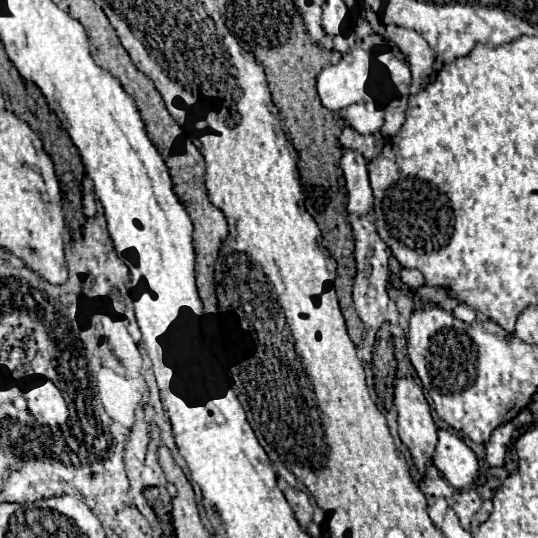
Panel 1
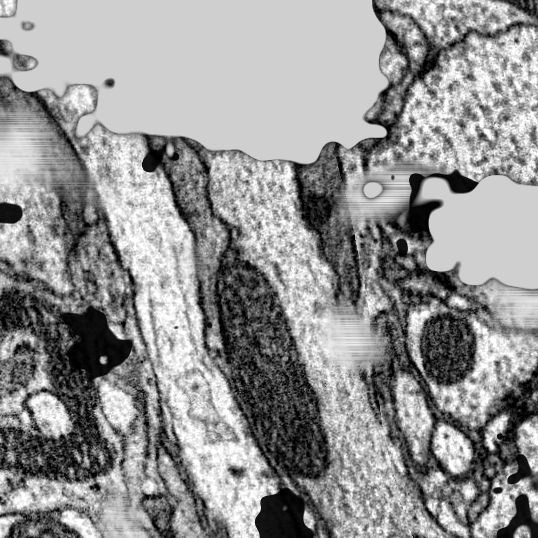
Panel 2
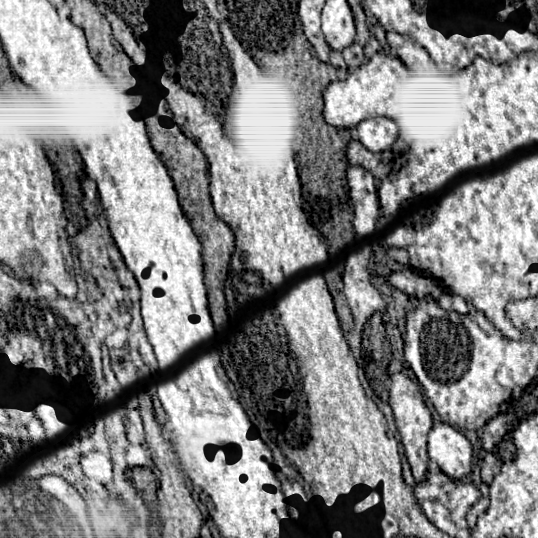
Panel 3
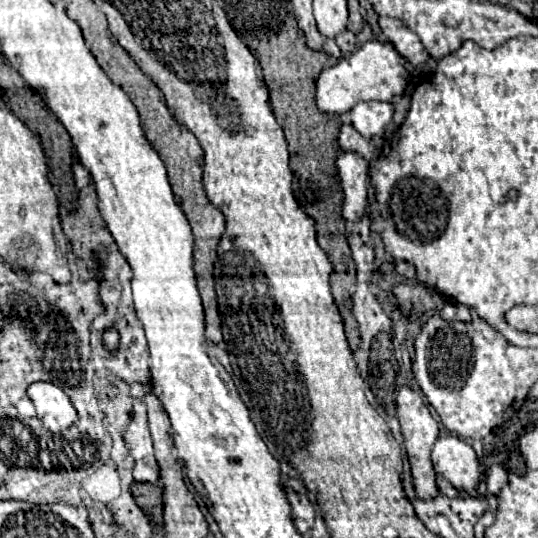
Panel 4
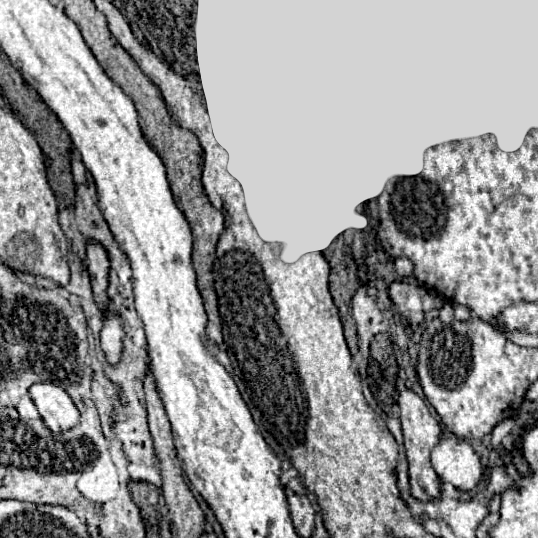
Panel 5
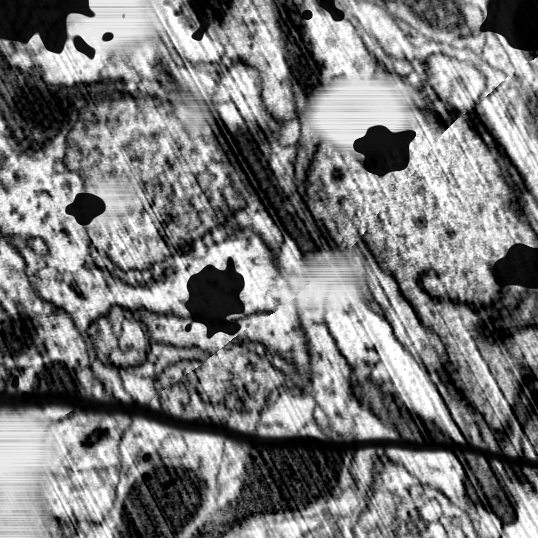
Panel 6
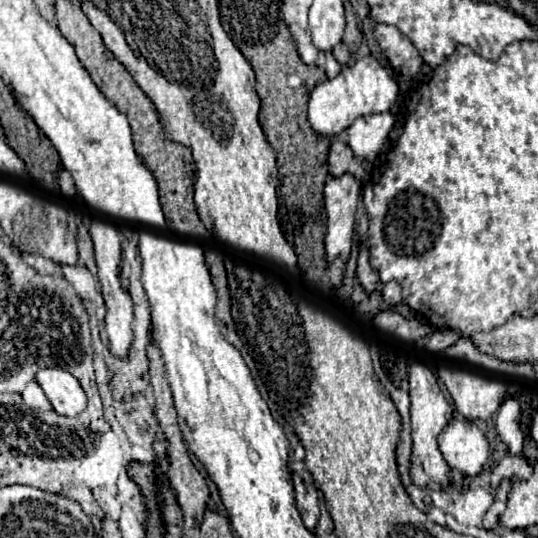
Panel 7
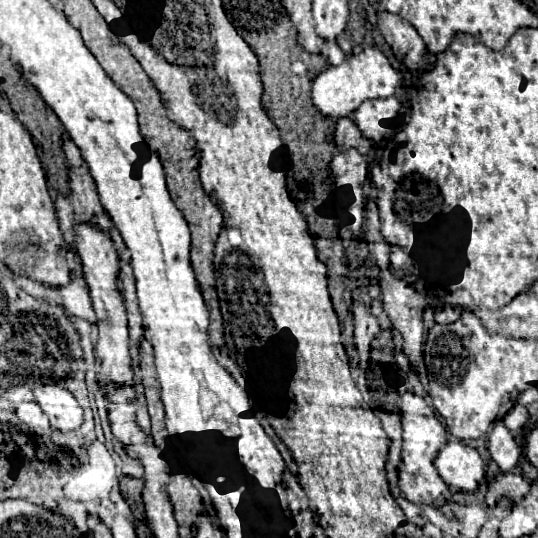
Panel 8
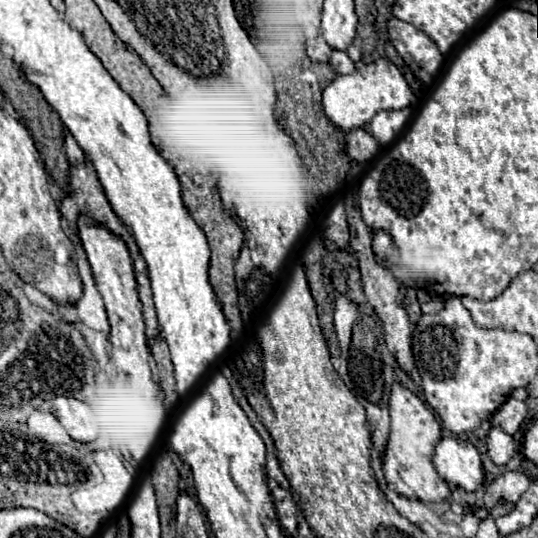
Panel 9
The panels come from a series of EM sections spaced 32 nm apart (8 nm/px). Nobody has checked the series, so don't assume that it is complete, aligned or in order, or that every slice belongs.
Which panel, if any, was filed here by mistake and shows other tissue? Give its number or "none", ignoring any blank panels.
6

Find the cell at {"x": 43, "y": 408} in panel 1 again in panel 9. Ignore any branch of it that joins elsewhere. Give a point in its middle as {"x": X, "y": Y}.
{"x": 81, "y": 423}

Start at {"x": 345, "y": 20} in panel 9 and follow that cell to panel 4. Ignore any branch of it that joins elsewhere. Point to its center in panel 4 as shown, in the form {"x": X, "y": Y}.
{"x": 330, "y": 7}

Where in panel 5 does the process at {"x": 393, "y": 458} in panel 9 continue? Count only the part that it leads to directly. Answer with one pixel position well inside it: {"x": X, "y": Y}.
{"x": 421, "y": 433}

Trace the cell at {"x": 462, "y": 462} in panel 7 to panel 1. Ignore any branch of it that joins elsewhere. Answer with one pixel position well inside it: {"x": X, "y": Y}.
{"x": 456, "y": 462}

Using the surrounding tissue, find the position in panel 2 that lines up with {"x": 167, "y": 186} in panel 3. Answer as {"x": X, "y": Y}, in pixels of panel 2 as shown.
{"x": 164, "y": 187}

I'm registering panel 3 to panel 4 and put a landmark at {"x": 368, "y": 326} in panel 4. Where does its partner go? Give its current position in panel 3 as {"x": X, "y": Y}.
{"x": 359, "y": 309}

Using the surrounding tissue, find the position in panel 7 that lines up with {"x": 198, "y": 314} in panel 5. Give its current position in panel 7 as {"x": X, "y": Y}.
{"x": 205, "y": 293}

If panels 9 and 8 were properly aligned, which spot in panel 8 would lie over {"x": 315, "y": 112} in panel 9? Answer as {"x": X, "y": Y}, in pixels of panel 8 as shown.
{"x": 302, "y": 101}

